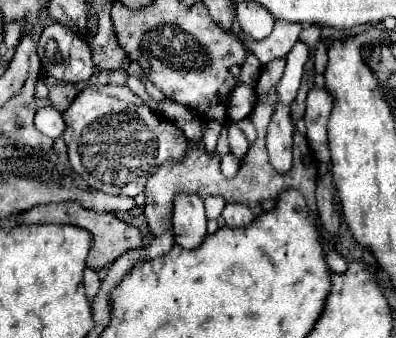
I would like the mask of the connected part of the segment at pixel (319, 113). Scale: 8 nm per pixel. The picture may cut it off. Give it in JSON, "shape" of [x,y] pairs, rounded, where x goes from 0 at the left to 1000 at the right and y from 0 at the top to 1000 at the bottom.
{"shape":[[[788,254],[773,290],[773,337],[768,337],[768,361],[778,379],[773,408],[803,479],[818,479],[818,485],[833,479],[833,444],[823,414],[833,325],[838,325],[838,284],[823,266]]]}

